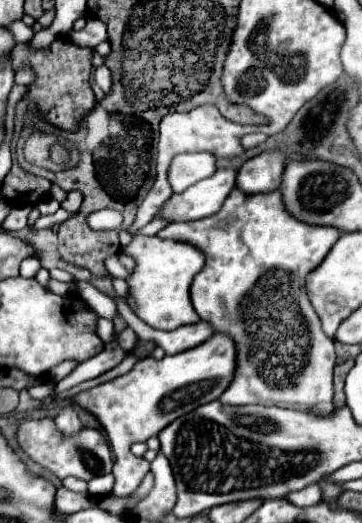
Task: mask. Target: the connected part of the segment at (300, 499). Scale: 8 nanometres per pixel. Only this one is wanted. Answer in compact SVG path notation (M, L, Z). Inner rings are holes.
M317 484L307 486L305 490L297 490L293 494L287 494L287 500L295 506L311 506L311 504L317 504L319 498L321 498L321 490Z

